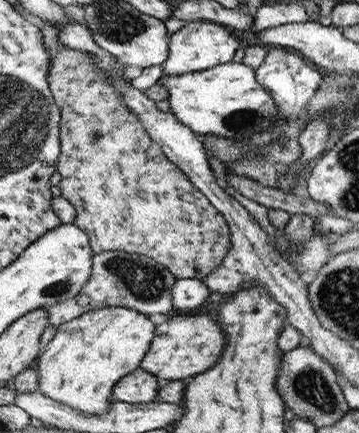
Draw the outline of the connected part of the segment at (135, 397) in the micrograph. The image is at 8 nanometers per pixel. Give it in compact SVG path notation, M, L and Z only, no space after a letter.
M142 368L130 372L113 388L115 400L129 404L155 402L163 382Z

